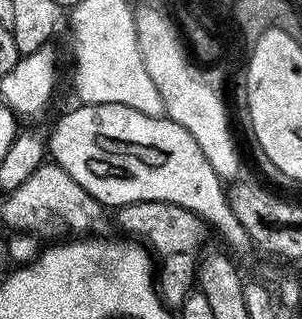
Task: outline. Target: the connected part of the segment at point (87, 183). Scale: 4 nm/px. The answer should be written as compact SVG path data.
M116 103L75 105L56 121L45 142L53 162L104 208L145 201L172 203L189 209L208 228L216 227L229 246L248 242L246 229L227 203L224 180L193 141L193 133L163 115L146 115Z

